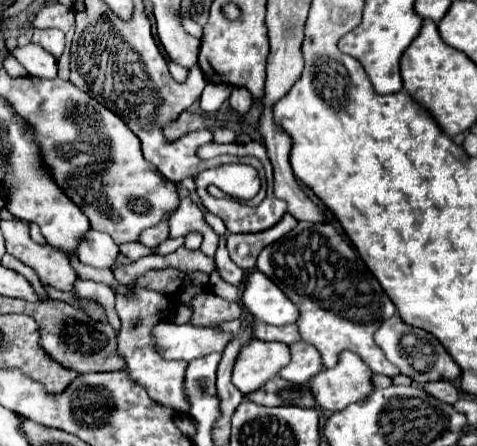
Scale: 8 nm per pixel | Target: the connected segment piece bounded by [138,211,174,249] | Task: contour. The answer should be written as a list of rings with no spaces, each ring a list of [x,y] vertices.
[[[170,211],[170,215],[166,215],[166,219],[162,219],[154,229],[153,227],[145,229],[140,234],[138,242],[153,249],[159,246],[163,241],[166,241],[166,239],[168,239],[168,233],[170,233],[170,225],[168,225],[168,221],[170,221],[172,215],[174,215],[174,211]]]

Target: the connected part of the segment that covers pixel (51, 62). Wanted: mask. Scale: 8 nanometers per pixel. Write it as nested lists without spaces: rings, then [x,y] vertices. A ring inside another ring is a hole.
[[[28,43],[26,47],[17,47],[11,51],[12,55],[26,67],[26,71],[40,79],[54,79],[56,77],[56,59],[46,53],[42,47]]]

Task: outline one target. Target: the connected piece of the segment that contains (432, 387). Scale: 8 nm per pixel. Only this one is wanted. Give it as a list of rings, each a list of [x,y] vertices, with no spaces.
[[[434,381],[434,383],[428,383],[424,387],[424,391],[428,395],[434,395],[442,403],[448,403],[448,405],[454,405],[458,401],[458,395],[460,395],[460,391],[450,381]]]

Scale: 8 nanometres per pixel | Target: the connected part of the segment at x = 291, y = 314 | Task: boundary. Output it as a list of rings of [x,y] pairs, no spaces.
[[[252,269],[246,279],[242,305],[262,323],[286,325],[298,319],[296,305],[258,269]]]

